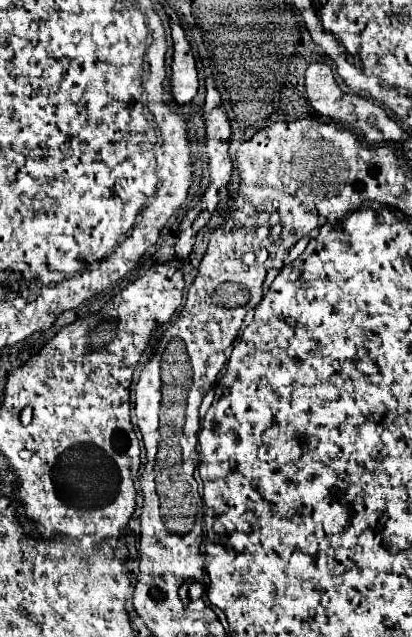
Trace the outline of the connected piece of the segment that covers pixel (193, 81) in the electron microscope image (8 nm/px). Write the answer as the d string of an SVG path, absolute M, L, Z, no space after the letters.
M173 21L171 31L173 31L173 43L175 43L175 53L171 63L171 93L177 105L187 105L197 93L197 85L199 85L197 69L195 69L191 45L187 43L179 23Z

